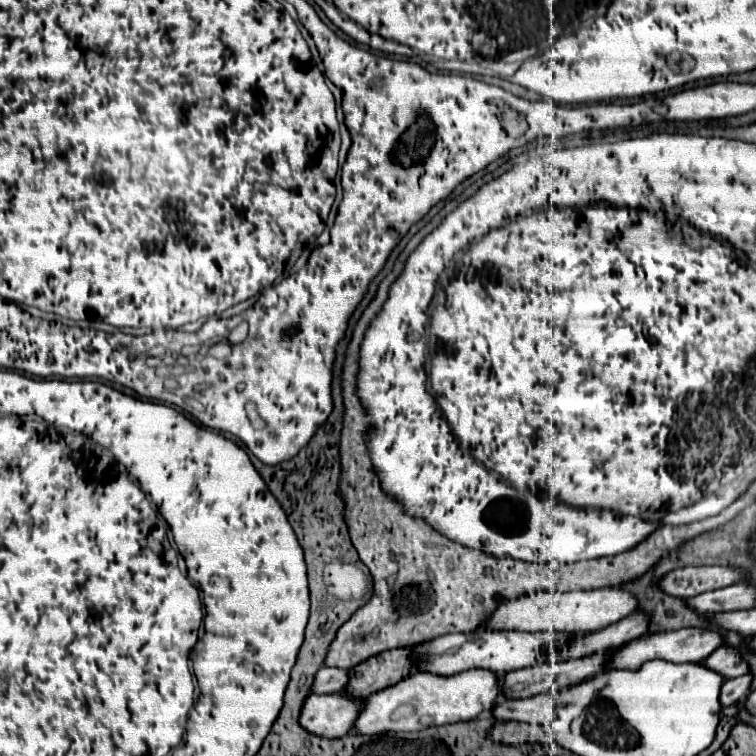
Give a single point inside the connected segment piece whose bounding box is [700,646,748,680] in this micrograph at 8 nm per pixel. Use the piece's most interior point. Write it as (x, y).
(726, 661)

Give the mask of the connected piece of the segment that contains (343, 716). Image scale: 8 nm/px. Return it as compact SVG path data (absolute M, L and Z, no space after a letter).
M310 694L300 710L300 726L322 738L340 738L352 730L360 702L340 694Z

